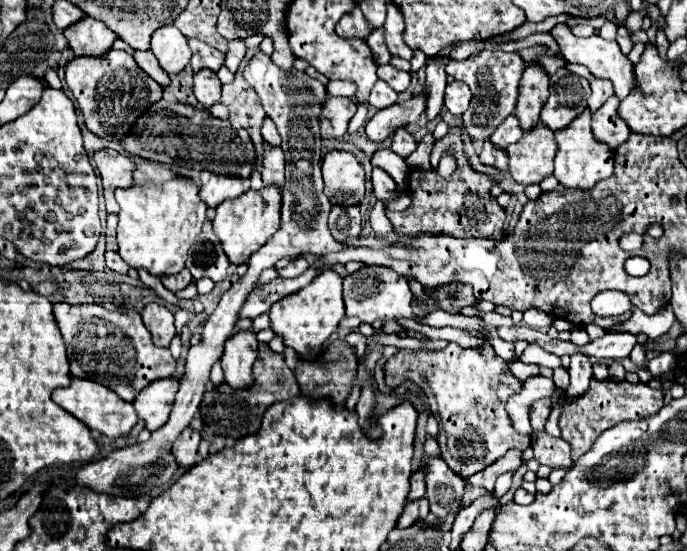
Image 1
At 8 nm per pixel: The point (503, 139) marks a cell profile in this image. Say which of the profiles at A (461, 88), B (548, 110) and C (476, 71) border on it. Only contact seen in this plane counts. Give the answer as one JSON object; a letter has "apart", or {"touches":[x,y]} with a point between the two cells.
{"A":"apart","B":"apart","C":{"touches":[499,123]}}

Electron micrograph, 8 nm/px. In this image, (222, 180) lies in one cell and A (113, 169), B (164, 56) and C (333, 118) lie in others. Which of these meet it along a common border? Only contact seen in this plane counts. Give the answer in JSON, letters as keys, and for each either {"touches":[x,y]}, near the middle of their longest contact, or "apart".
{"A":"apart","B":"apart","C":"apart"}

